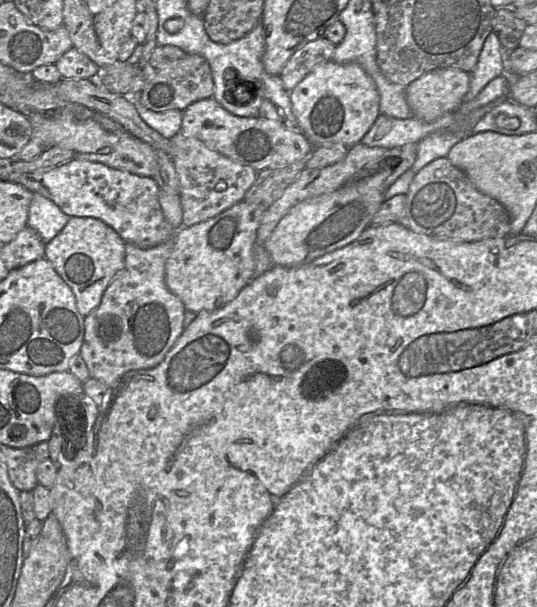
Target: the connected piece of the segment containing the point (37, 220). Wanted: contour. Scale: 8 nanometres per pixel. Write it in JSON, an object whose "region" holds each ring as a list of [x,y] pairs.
{"region":[[[34,192],[28,212],[28,226],[35,229],[46,244],[64,228],[70,217],[55,202]]]}

